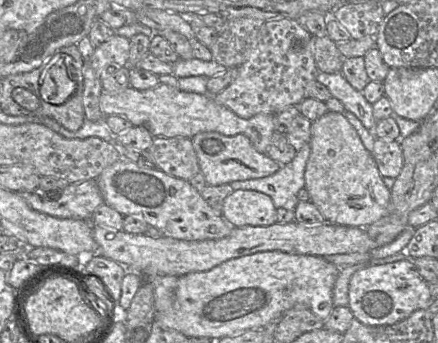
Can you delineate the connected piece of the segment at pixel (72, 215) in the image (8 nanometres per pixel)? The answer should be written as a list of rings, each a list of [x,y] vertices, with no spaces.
[[[86,180],[68,184],[62,191],[44,191],[40,187],[31,191],[16,192],[34,210],[63,219],[89,220],[95,209],[104,203],[96,180]]]

